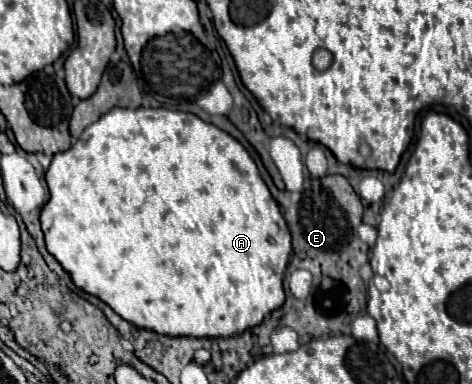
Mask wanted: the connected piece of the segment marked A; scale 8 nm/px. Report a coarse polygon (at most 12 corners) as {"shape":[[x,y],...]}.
{"shape":[[114,107],[46,171],[48,251],[156,333],[286,299],[254,159]]}

